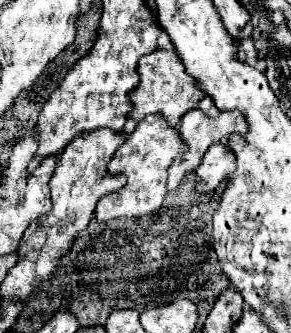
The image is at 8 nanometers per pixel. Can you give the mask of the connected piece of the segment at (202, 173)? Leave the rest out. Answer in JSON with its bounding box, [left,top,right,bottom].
[196,142,236,192]

